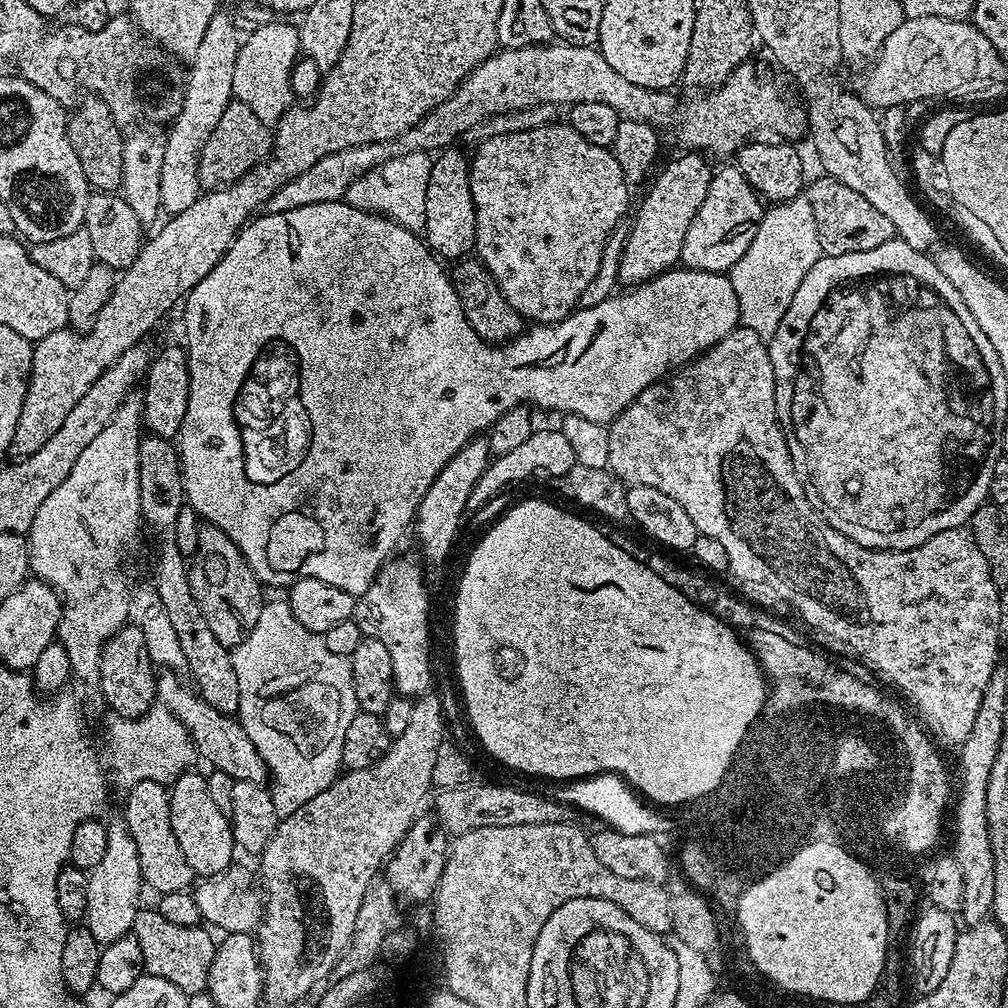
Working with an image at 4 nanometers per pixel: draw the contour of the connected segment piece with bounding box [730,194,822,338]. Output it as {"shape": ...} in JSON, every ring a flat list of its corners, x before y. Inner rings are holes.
{"shape":[[801,194,790,202,769,207,760,219,754,242,750,242,750,250,746,250,746,254,742,254,742,258,738,258,738,262,730,269,734,294,738,298,740,324,754,330,754,334,771,338,778,330,778,322,782,322,782,314,786,314,794,294,798,294,802,278,806,278,806,274,819,262,821,255,818,230,814,226,814,210,810,207,807,195]]}

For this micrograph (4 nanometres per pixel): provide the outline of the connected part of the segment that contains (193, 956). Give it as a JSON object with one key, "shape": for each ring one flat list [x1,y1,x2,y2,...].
{"shape":[[152,906,136,913,131,931,131,935,138,938,138,946,142,946,144,972,150,976,166,978,166,982,174,982,174,986,186,994,203,993,208,987,208,975,217,946,217,941,212,940,211,934,213,935,204,926,178,926,175,922,162,918,162,914]]}

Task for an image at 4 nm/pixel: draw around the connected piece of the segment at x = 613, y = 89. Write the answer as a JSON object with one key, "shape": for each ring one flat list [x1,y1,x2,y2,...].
{"shape":[[552,42,547,46,533,46,531,48,505,48,493,52,486,62,482,62,468,77,456,88,456,93,446,102,438,105,433,112,426,113,415,126,405,132,402,140,409,149,435,153,437,150,447,149,456,139,460,132,468,132,475,124,480,124,484,116,491,112,509,112,515,114,525,106,531,106,537,102,553,106,571,106,578,102,606,102,606,106,614,106,614,110,625,120,637,120,651,124,657,130,673,128,676,131,676,140,681,144,681,149,692,154,703,154,705,157,728,156,735,157,742,145,749,143,759,132,772,131,776,138,792,138,796,127,801,127,802,112,792,104,787,104,780,97,780,92,772,84,760,80,756,68,752,62,737,65,729,76,711,90,701,91,701,96,692,96,681,104,676,104,675,91,661,90,658,88,643,88,634,86,634,82,622,78,618,70,610,70,610,62,602,58,602,54,592,46,582,44,566,44]]}

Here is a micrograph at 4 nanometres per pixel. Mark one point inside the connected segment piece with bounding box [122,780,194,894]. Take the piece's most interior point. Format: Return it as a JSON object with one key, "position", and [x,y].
{"position":[147,814]}

